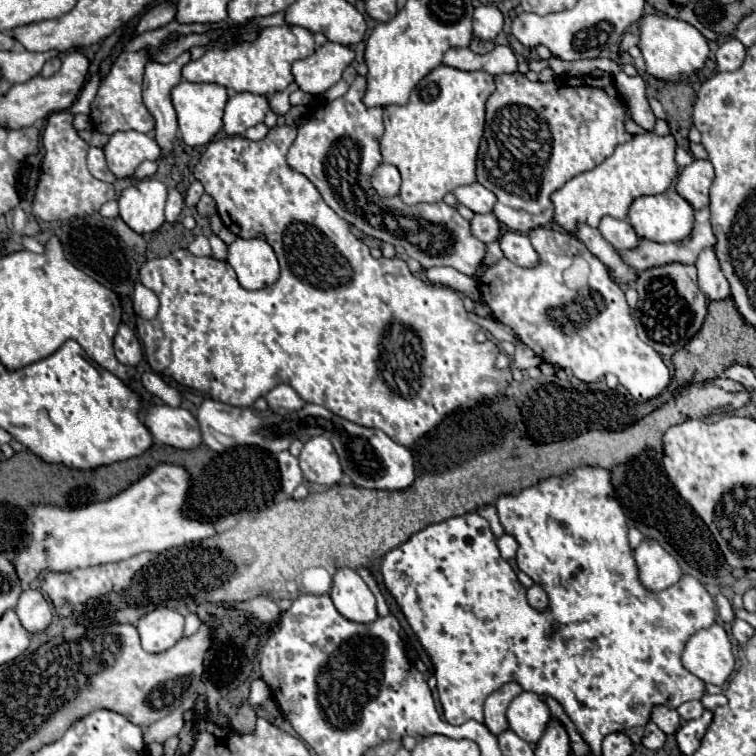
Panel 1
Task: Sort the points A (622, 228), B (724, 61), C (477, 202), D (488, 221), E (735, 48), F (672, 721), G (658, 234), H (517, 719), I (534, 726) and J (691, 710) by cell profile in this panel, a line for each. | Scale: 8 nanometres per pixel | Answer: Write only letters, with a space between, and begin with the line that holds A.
A
B E
C
D
F
G
H I
J

